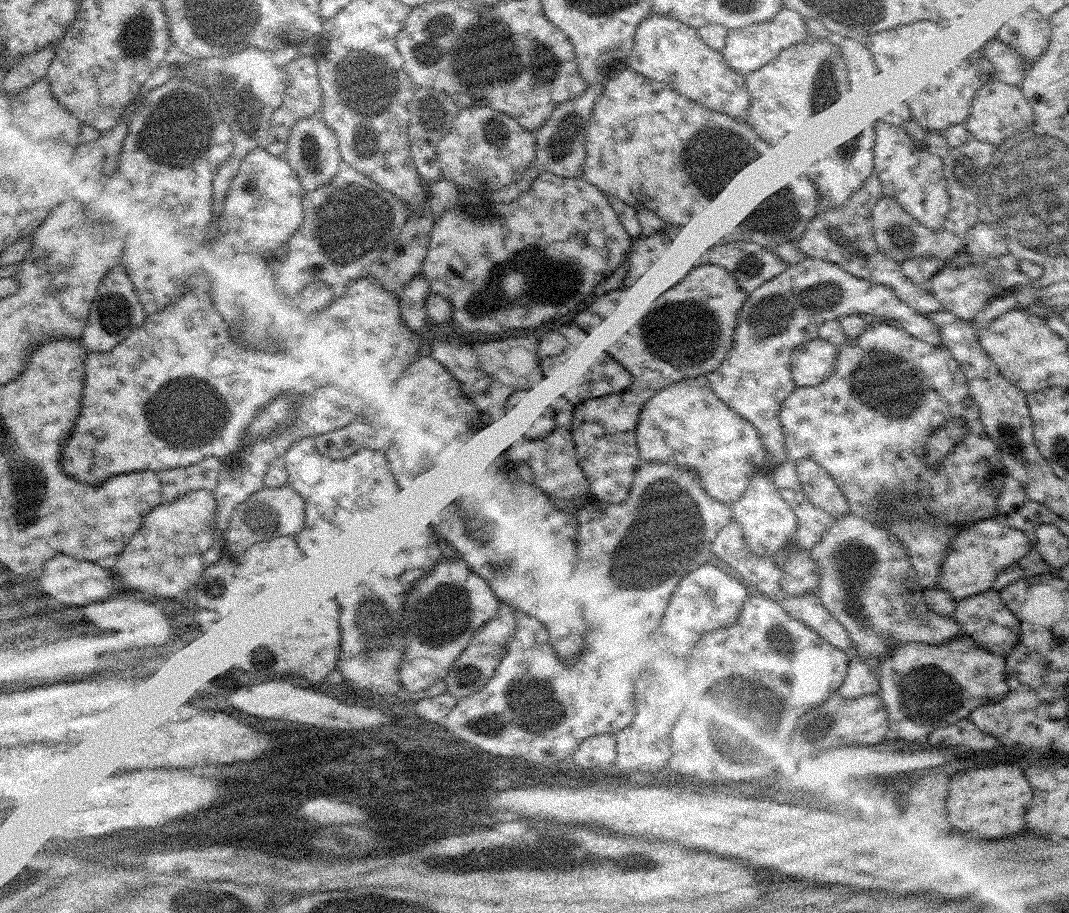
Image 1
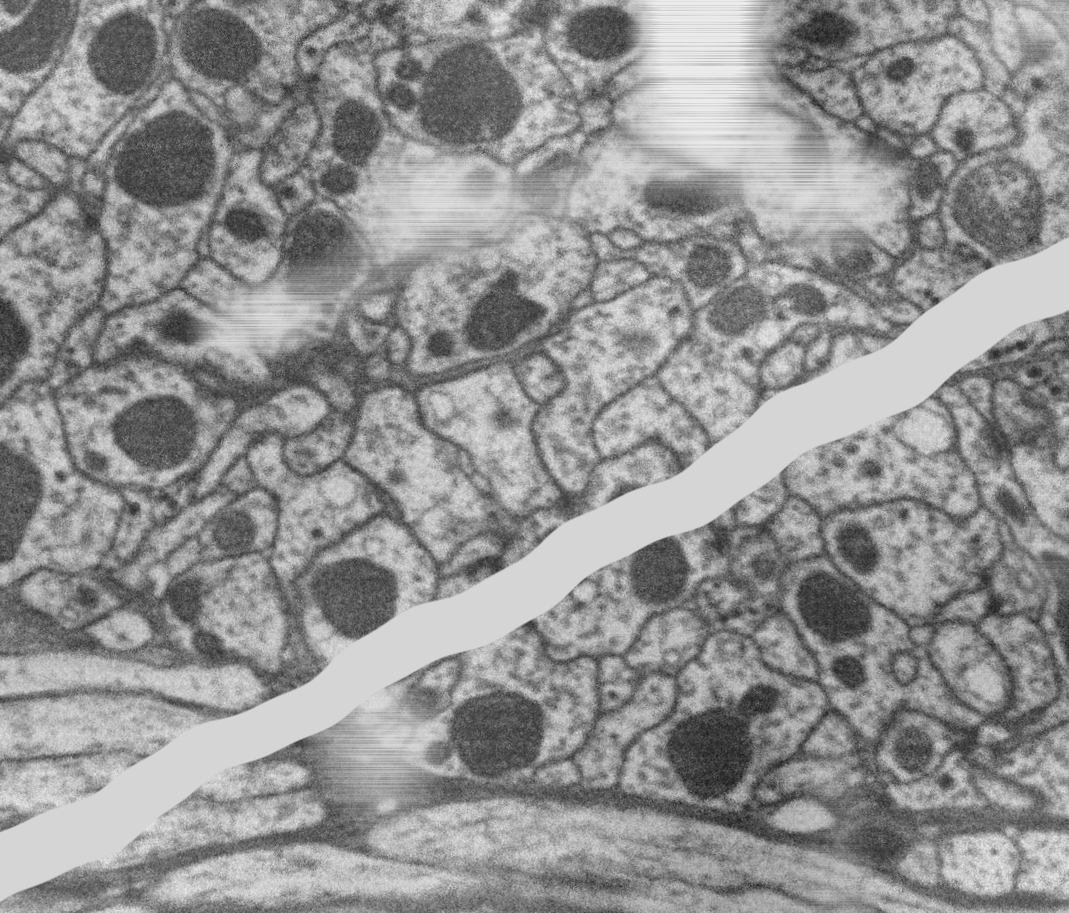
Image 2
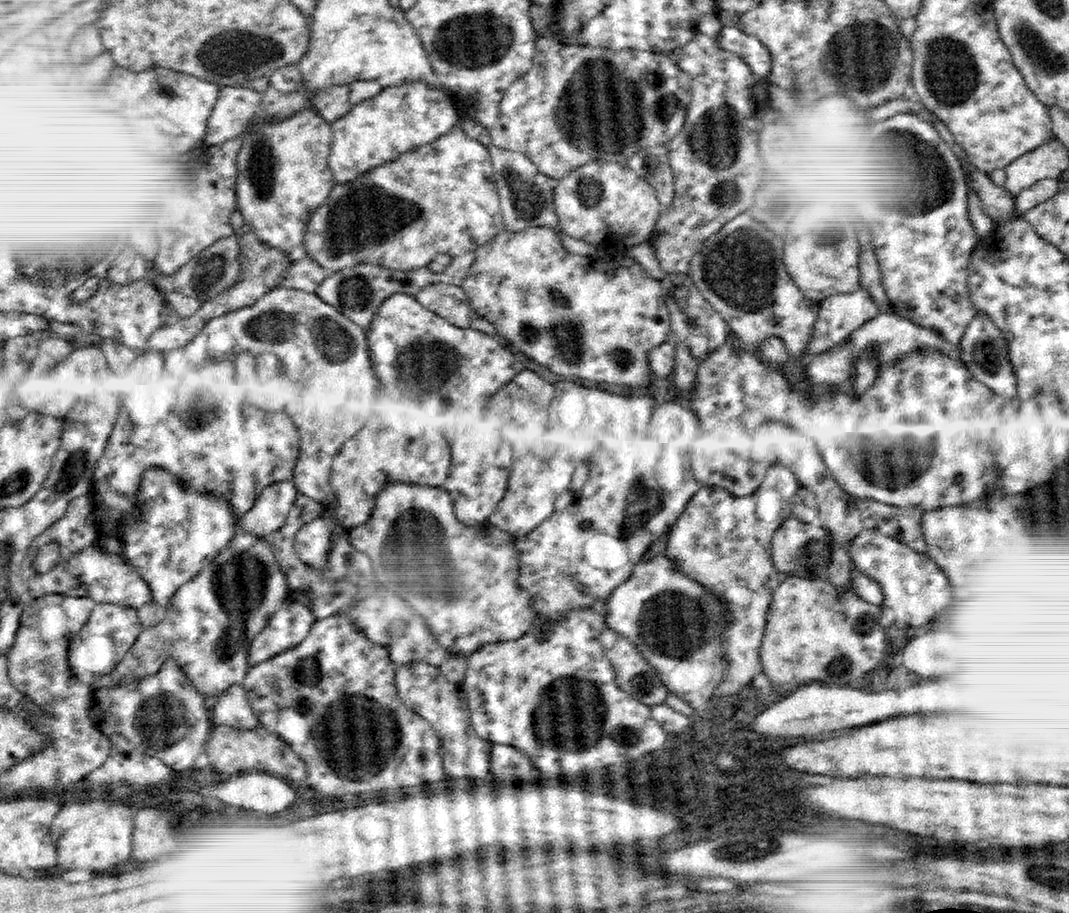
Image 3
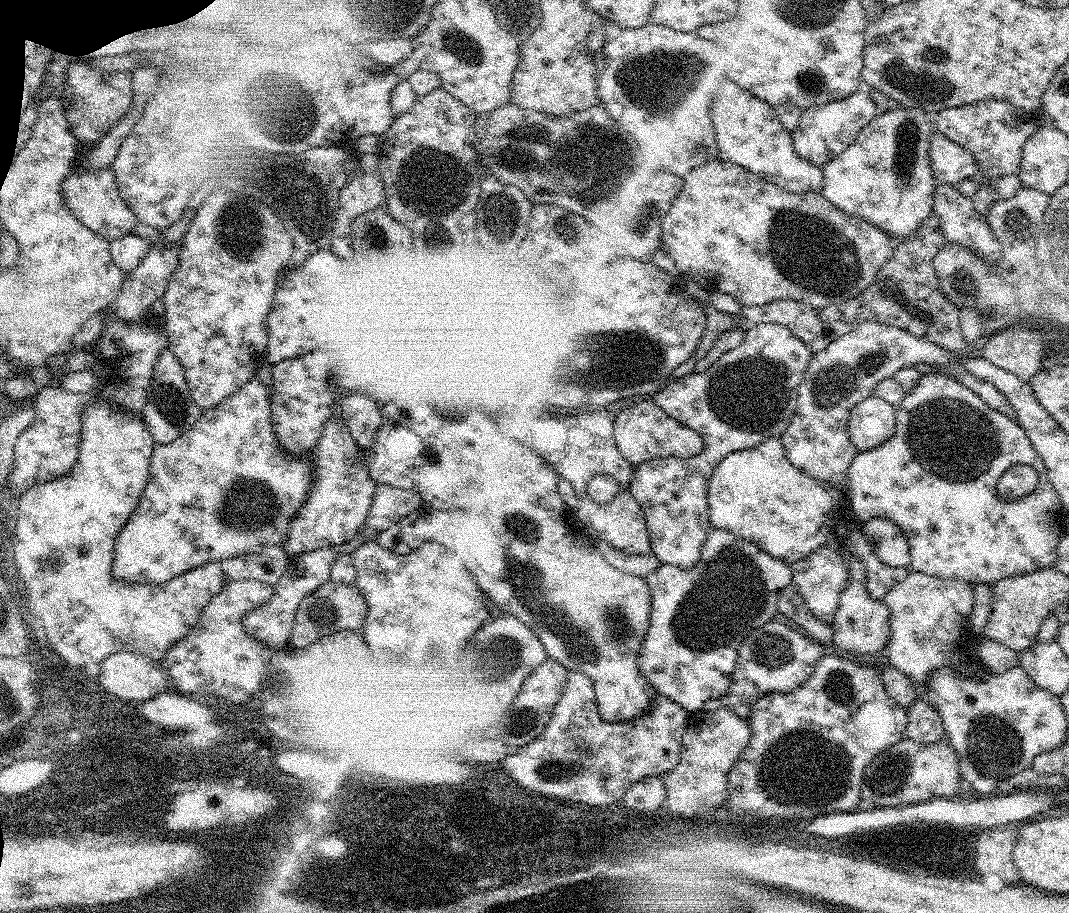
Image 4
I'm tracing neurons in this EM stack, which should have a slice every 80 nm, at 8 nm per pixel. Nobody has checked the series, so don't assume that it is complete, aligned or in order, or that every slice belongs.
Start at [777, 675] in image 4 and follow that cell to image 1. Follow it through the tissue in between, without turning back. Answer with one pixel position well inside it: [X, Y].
[708, 599]

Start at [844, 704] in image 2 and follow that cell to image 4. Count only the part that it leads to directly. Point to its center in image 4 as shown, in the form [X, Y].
[931, 622]

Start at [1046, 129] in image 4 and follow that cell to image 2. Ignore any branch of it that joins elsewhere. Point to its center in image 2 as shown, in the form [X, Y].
[972, 123]

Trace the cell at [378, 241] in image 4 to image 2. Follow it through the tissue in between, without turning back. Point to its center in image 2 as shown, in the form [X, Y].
[296, 194]

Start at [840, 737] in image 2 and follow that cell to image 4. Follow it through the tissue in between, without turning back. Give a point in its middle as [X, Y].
[926, 728]

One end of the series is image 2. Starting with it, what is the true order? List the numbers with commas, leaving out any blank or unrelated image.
2, 3, 1, 4

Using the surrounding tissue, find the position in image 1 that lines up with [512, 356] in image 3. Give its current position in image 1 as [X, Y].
[580, 311]

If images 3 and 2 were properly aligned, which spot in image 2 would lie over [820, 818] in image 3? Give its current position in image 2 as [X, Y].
[248, 839]

